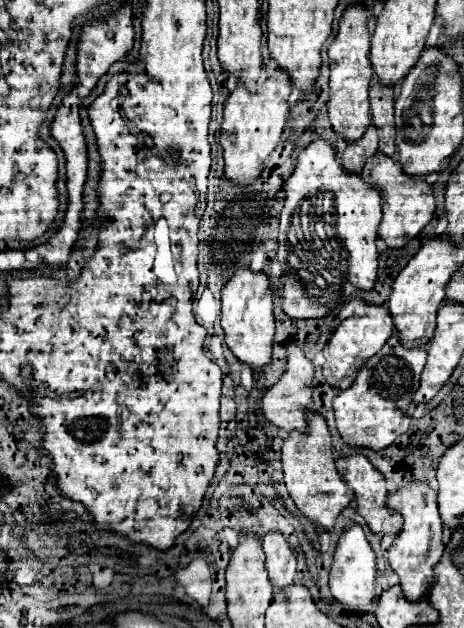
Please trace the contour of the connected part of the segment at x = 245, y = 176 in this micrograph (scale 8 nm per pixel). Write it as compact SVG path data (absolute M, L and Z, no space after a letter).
M276 68L268 76L268 80L262 82L262 88L258 92L252 94L242 82L238 82L234 92L226 100L220 144L224 148L224 162L226 162L224 174L234 184L250 184L250 180L254 180L262 172L266 156L276 148L280 134L286 126L290 90L292 82L288 80L288 74Z

